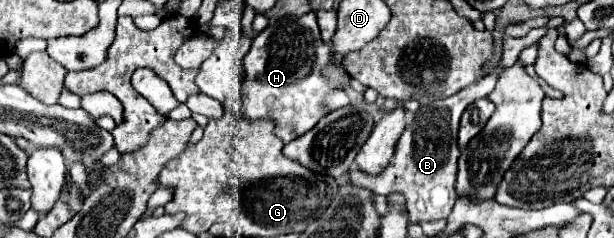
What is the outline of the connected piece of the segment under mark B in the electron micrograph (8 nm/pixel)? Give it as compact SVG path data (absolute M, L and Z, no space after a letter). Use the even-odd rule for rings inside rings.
M561 16L552 17L545 27L533 29L526 36L513 38L504 36L504 56L502 62L496 70L492 70L488 76L484 76L480 82L444 98L444 100L434 100L426 106L420 106L420 110L416 112L414 120L406 126L404 134L398 138L396 142L396 152L394 158L390 162L388 168L384 168L378 176L370 176L364 172L352 172L352 184L358 184L362 188L374 190L376 194L382 196L392 196L392 194L400 194L406 200L406 214L410 222L424 222L424 220L440 220L446 218L450 214L450 208L454 206L456 200L456 190L454 190L454 182L456 182L456 170L458 170L458 124L460 124L460 116L462 112L468 108L468 104L472 104L478 98L484 98L490 94L490 90L496 84L496 76L504 70L510 68L512 64L516 64L518 54L536 43L544 36L548 28L557 28L565 22Z

